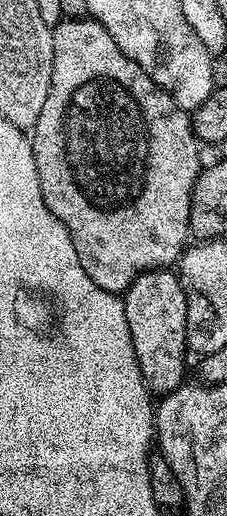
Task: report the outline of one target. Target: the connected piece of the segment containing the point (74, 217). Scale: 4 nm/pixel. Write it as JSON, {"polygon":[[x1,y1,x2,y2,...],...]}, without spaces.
{"polygon":[[64,18,59,24,53,25,52,31,54,34,52,38,52,50,54,51,54,57,52,58,52,86,48,90,48,99,44,101,44,110,40,110,40,118,36,118,32,129,32,143,34,146,34,157,36,158,36,170,40,178,40,190,44,194,44,202,48,206,48,210,52,210,52,214,56,214,56,218,60,218,60,222,64,222,64,226,72,238,72,246,76,246,76,254,80,258,80,266,84,266,84,271,88,274,88,278,92,278,92,282,96,282,96,286,100,286,100,290,122,294,132,286,132,282,141,272,169,269,171,266,177,265,182,258,183,252,186,251,188,241,191,239,190,199,192,198,192,190,194,189,198,173,204,167,204,159,202,160,201,154,198,153,200,141,194,133,194,121,191,113,187,109,180,107,163,88,156,86,156,82,152,82,152,78,148,78,148,74,144,74,144,70,140,70,140,66,136,62,132,62,132,58,128,58,128,54,124,54,120,50,120,46,116,46,116,42,112,42,112,34,108,34,108,30,104,30,104,26,100,26,100,22,96,22,93,18]]}

